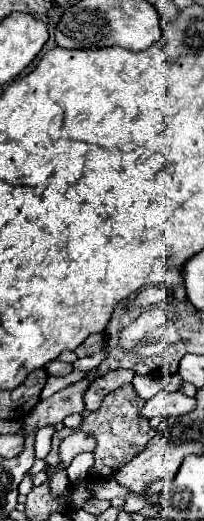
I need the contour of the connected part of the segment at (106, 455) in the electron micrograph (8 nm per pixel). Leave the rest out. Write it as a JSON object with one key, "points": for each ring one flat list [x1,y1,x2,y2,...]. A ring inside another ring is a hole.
{"points":[[127,384,127,386,121,386,119,390,107,394,101,408,95,412,89,412,83,418,81,430,85,430,89,436,93,436,97,440,97,446,93,450,95,464,91,468,91,476,101,476,101,478,113,476,121,466,125,466,139,452,143,452,143,448,155,436,155,430,149,426,149,420,139,418,139,406,143,406,143,402,145,400,141,400,133,392,133,386]]}

